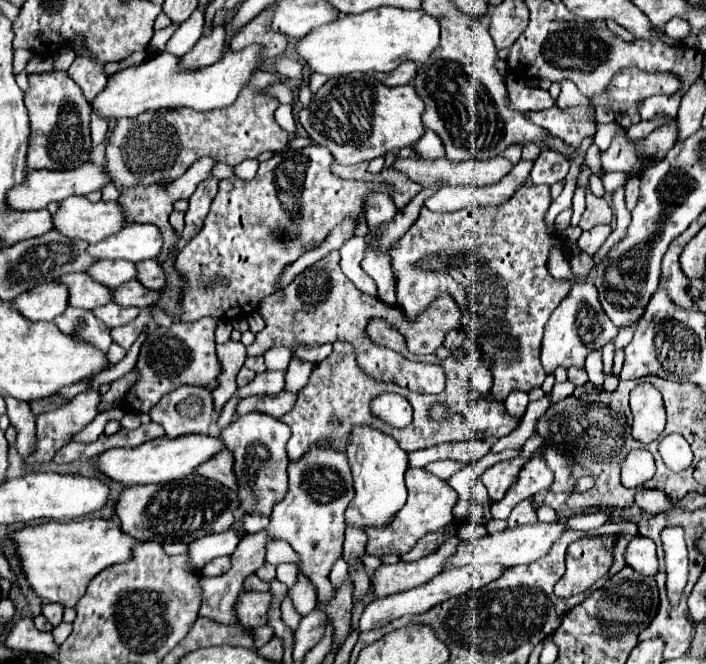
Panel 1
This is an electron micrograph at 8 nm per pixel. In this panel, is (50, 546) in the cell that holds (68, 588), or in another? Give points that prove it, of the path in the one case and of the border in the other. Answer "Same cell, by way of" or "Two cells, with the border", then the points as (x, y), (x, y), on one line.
Same cell, by way of (60, 577)

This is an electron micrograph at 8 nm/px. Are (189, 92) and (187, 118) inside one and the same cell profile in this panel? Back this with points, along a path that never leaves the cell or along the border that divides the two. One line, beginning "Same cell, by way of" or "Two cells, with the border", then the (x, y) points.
Two cells, with the border (133, 118), (145, 111), (158, 111), (161, 109), (191, 108), (195, 111), (207, 112), (211, 109), (227, 108), (237, 100), (239, 93), (244, 88)

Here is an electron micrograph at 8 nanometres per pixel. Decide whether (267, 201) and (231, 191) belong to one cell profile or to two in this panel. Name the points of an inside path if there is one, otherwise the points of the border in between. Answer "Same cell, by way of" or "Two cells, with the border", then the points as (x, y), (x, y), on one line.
Same cell, by way of (246, 206)

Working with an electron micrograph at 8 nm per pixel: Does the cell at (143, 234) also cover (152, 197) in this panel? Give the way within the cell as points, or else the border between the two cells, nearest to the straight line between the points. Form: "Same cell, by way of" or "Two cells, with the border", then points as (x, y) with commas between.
Two cells, with the border (126, 224), (150, 223), (156, 225), (159, 228), (159, 231), (162, 233), (163, 244), (162, 252), (160, 252), (160, 255), (156, 259)

